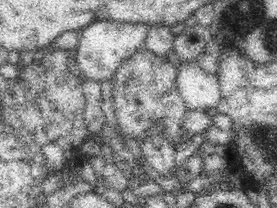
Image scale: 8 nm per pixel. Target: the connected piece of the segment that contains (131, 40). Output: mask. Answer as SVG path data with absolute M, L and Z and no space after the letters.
M109 20L89 24L81 32L81 40L76 48L78 69L86 79L95 81L98 85L102 81L109 81L115 74L115 70L121 66L121 62L144 48L147 30L149 30L149 26L145 26L145 24L119 24L119 22L109 22Z

